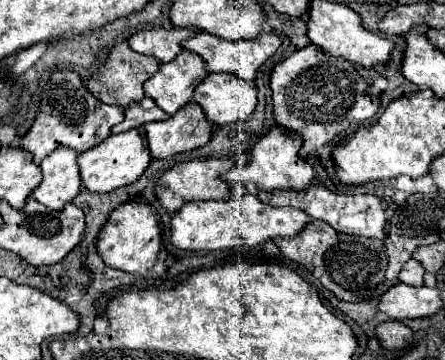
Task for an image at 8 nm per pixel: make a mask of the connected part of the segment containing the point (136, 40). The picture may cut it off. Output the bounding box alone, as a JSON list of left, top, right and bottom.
[128,29,196,63]

